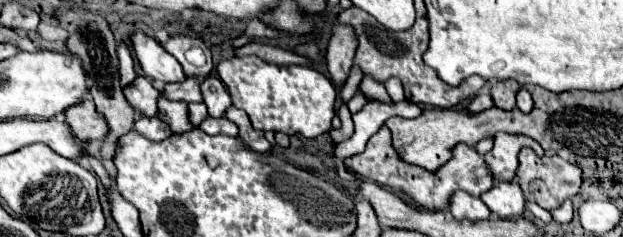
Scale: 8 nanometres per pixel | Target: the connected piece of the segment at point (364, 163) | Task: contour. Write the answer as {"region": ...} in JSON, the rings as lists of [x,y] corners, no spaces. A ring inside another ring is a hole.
{"region":[[[382,126],[366,144],[364,154],[356,154],[348,160],[344,160],[344,164],[354,170],[358,176],[368,178],[380,186],[396,186],[402,188],[408,196],[414,198],[414,202],[418,206],[424,206],[428,210],[444,210],[448,208],[448,200],[450,194],[456,190],[464,190],[472,196],[480,196],[482,192],[492,188],[492,170],[486,166],[484,156],[480,156],[474,148],[468,148],[466,144],[458,144],[452,150],[452,158],[436,172],[430,174],[422,168],[410,166],[406,162],[400,160],[400,156],[396,154],[396,150],[392,148],[392,140],[390,140],[390,130],[386,130],[386,126]]]}

